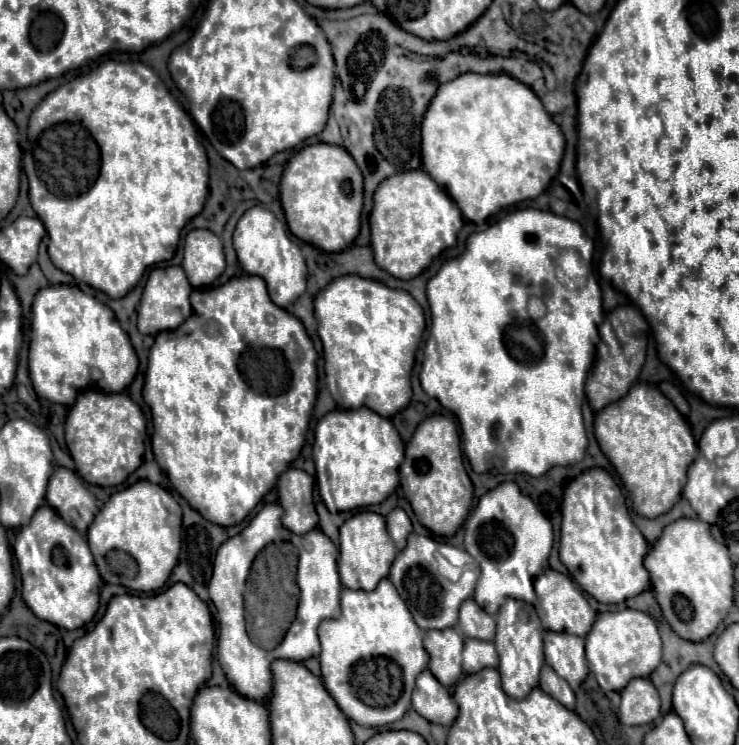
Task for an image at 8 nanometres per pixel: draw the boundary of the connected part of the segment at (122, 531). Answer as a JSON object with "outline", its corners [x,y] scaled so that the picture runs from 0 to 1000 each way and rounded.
{"outline":[[[200,644],[184,647],[179,655],[152,663],[143,679],[130,690],[124,706],[119,709],[119,730],[130,749],[135,773],[149,784],[165,784],[176,792],[206,795],[225,784],[230,768],[235,765],[244,744],[244,711],[246,711],[246,685],[241,674],[214,650]]]}

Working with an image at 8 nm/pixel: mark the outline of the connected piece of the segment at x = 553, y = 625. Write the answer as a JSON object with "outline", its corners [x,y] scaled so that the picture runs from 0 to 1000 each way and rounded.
{"outline":[[[742,762],[736,770],[725,776],[723,792],[725,792],[723,812],[737,846],[766,848],[766,851],[779,851],[779,854],[793,854],[801,846],[806,821],[798,816],[785,787],[777,784],[771,773]]]}

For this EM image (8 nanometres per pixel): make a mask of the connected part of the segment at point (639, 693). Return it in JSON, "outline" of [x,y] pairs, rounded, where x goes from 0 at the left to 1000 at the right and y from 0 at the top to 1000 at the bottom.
{"outline":[[[858,910],[839,929],[839,964],[847,974],[866,974],[893,961],[893,934],[877,910]]]}

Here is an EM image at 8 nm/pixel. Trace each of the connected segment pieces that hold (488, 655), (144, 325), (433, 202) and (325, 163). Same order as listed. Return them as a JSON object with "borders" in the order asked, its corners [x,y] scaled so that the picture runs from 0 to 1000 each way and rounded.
{"borders":[[[[641,856],[631,859],[628,891],[625,891],[631,905],[641,905],[652,897],[671,897],[671,894],[674,894],[674,878],[666,862],[641,859]]],[[[225,357],[211,360],[203,365],[189,411],[187,411],[187,443],[192,448],[214,448],[222,443],[238,443],[257,421],[257,405],[254,397],[260,392],[260,384],[244,357]]],[[[566,226],[566,228],[533,234],[522,239],[506,260],[506,279],[501,287],[501,309],[503,309],[501,328],[503,328],[506,349],[517,362],[522,362],[525,368],[541,376],[563,373],[593,341],[598,341],[604,333],[612,333],[617,328],[625,303],[628,303],[628,293],[617,271],[574,228]]],[[[425,193],[406,201],[390,220],[379,244],[379,271],[392,311],[441,338],[471,333],[487,311],[493,274],[490,234],[479,212],[460,196]]]]}

